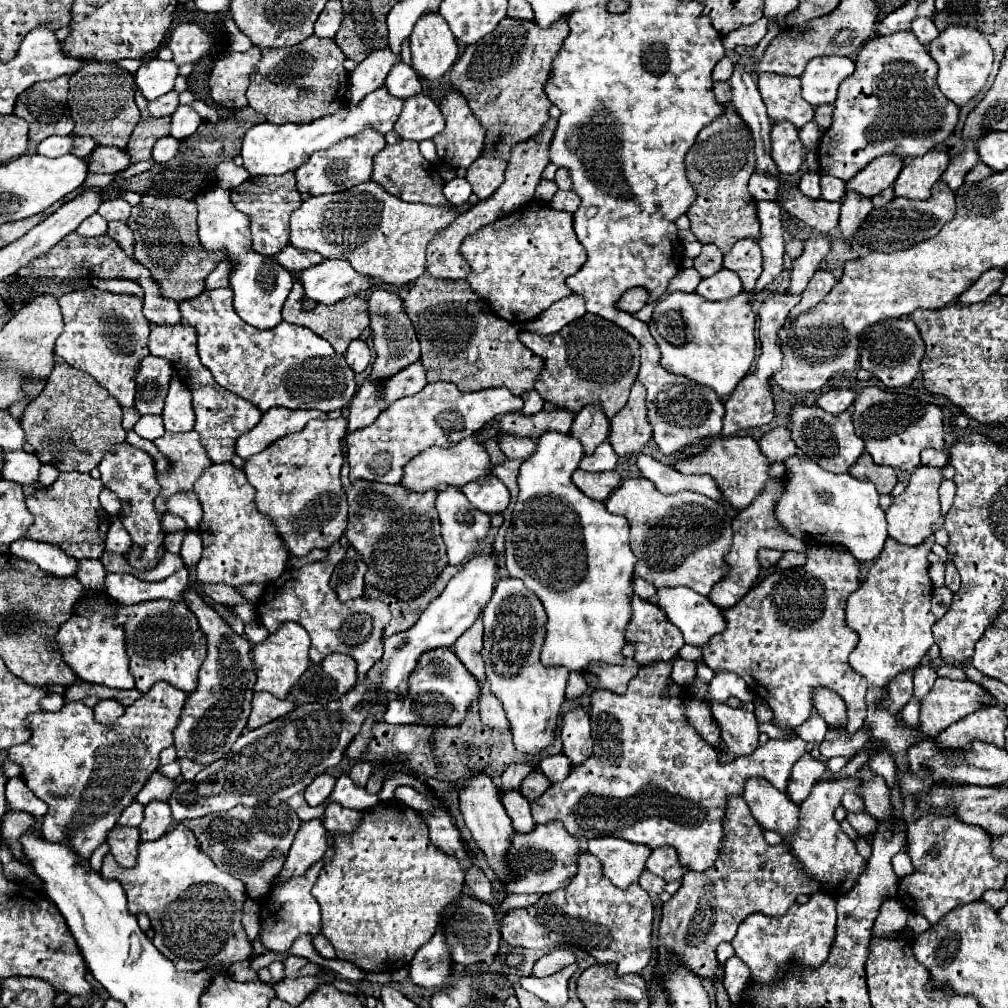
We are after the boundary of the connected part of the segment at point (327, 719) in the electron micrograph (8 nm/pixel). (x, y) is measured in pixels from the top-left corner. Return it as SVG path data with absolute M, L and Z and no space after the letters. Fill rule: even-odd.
M494 552L476 554L470 558L464 568L448 582L444 592L426 606L412 628L384 638L384 656L380 664L376 664L376 668L372 668L364 680L358 680L358 684L348 694L344 694L342 700L296 706L296 710L292 710L288 716L282 716L282 720L274 720L272 724L264 724L242 734L224 758L206 766L194 778L194 782L182 782L172 792L168 800L172 808L172 820L184 822L202 818L212 812L230 810L238 804L256 806L258 802L288 800L290 796L304 792L304 788L308 788L316 776L324 774L342 760L342 752L360 732L360 726L370 714L384 714L388 690L398 694L406 692L408 676L424 652L438 646L452 646L460 634L464 634L466 628L476 622L492 598L496 570L498 558Z

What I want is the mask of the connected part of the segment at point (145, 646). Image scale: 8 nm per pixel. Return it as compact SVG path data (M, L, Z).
M150 600L132 606L120 606L114 622L116 626L124 624L130 672L136 678L136 688L140 692L148 692L160 680L188 694L196 690L198 670L206 660L206 636L200 630L196 616L184 602Z

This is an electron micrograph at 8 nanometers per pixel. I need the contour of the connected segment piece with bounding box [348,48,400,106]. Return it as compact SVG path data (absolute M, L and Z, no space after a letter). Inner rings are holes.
M380 48L372 50L364 62L356 66L356 70L350 74L350 84L348 84L348 98L350 104L358 104L366 94L374 92L376 88L382 88L386 82L388 72L392 70L394 64L400 62L400 56L394 54L390 48Z

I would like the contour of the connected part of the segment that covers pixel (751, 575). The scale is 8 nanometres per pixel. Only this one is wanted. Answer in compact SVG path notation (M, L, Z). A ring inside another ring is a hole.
M780 478L766 482L762 494L748 508L740 510L738 516L732 520L734 540L732 540L732 550L726 554L724 562L728 564L726 578L730 578L732 582L736 582L740 586L738 596L746 594L758 580L760 564L756 560L756 554L758 554L760 548L778 548L782 552L786 552L786 550L804 552L806 550L806 544L802 540L796 540L794 536L784 536L784 532L780 532L780 528L776 528L776 518L772 516L772 506L776 504L776 496L780 496L780 488L782 488L782 480Z

